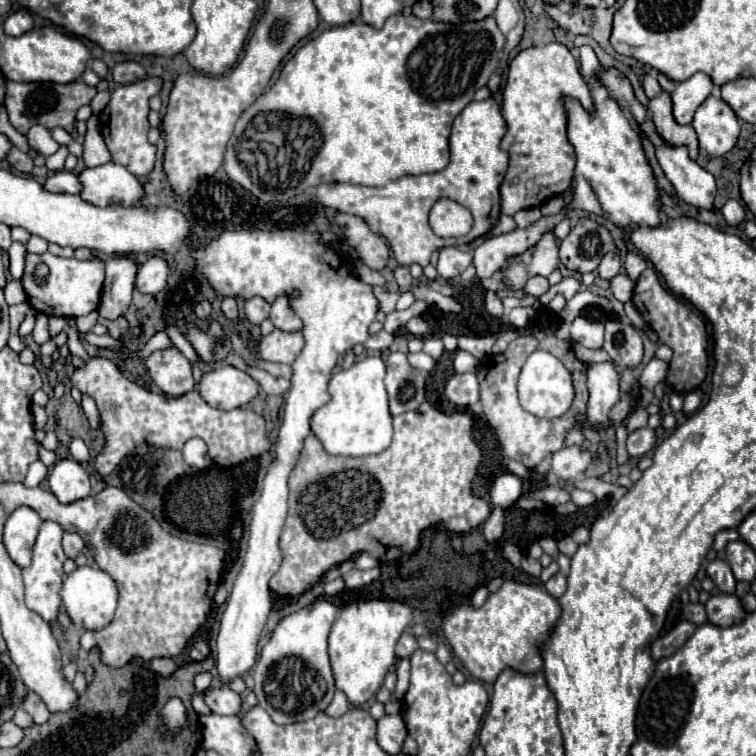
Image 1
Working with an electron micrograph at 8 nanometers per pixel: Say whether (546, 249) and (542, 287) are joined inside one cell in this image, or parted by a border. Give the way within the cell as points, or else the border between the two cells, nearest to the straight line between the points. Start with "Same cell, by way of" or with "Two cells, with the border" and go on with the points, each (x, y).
Two cells, with the border (522, 292), (524, 285), (526, 284), (526, 281), (530, 279), (530, 277), (533, 277), (534, 275), (541, 275), (547, 278)

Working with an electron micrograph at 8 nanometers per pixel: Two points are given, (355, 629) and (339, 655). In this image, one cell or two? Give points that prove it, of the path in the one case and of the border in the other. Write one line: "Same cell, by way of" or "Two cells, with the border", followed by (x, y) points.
Same cell, by way of (358, 654)

